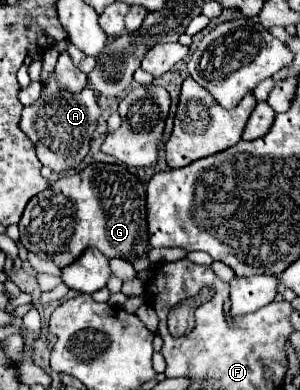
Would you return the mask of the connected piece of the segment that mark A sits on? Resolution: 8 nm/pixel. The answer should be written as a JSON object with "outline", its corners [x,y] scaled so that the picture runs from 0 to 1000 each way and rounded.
{"outline":[[[173,190],[167,205],[140,221],[133,251],[113,267],[80,272],[67,333],[87,338],[87,349],[120,374],[120,400],[140,415],[140,426],[160,426],[173,441],[207,446],[253,431],[287,405],[300,385],[307,338],[327,323],[333,292],[340,282],[300,221],[280,221],[267,241],[227,241],[227,231],[200,231],[187,190]]]}

